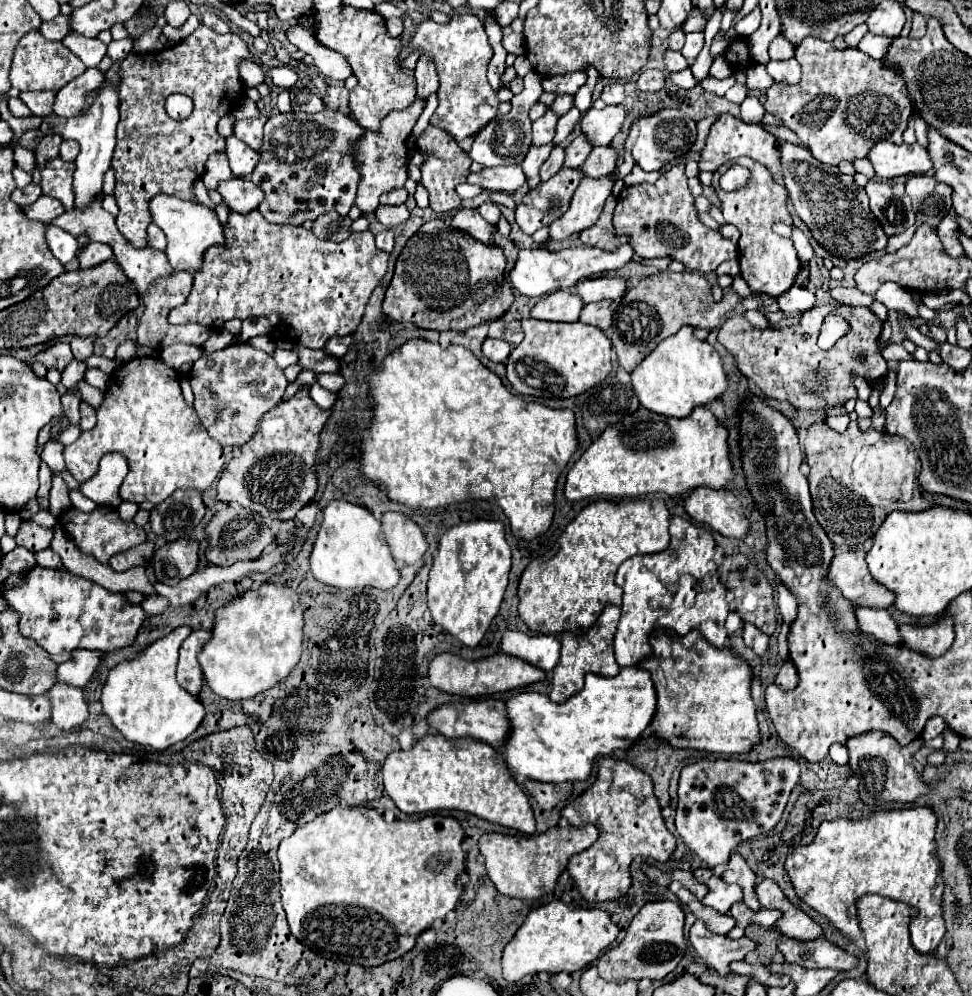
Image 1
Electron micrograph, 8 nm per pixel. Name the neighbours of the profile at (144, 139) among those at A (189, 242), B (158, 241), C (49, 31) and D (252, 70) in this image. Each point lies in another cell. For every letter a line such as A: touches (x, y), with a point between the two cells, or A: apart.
A: touches (168, 194)
B: touches (146, 233)
C: apart
D: touches (240, 75)

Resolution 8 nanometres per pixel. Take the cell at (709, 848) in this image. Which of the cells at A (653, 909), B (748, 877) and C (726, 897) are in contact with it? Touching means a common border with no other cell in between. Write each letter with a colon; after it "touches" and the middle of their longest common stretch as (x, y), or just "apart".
A: apart
B: touches (728, 859)
C: touches (710, 867)

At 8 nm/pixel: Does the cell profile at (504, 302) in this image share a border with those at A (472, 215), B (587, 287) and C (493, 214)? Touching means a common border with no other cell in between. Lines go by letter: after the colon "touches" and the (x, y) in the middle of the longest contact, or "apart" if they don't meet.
A: touches (469, 234)
B: apart
C: apart

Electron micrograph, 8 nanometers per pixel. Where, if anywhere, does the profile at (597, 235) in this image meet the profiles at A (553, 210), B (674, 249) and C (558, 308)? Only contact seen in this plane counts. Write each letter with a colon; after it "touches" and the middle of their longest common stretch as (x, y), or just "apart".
A: apart
B: touches (613, 224)
C: apart

